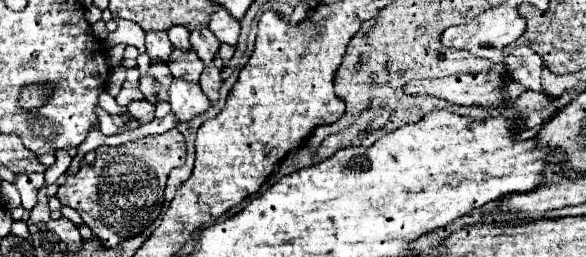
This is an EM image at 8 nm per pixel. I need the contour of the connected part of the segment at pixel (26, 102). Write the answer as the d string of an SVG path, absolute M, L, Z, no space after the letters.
M31 84L29 88L23 88L21 96L19 96L19 108L23 110L35 110L41 108L47 102L51 88L41 86L41 84Z

